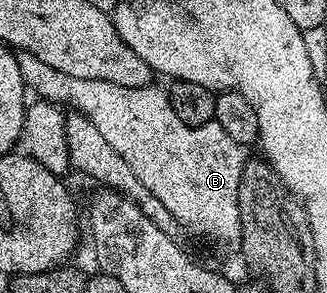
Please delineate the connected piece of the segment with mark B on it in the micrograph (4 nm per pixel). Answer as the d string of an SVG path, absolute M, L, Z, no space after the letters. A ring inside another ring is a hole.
M20 52L17 56L17 67L21 69L21 79L24 90L31 89L36 98L56 105L73 103L78 112L89 117L97 131L100 132L109 145L132 168L139 182L145 184L145 189L151 191L159 199L169 213L183 226L188 234L195 234L210 239L210 245L219 253L229 255L237 253L242 248L240 204L237 194L240 191L241 175L244 165L249 160L246 146L234 142L232 138L215 120L207 124L189 125L178 118L177 111L169 102L164 88L149 84L145 88L120 87L117 83L97 79L78 79L77 76L66 75L49 63L37 59L37 55Z

